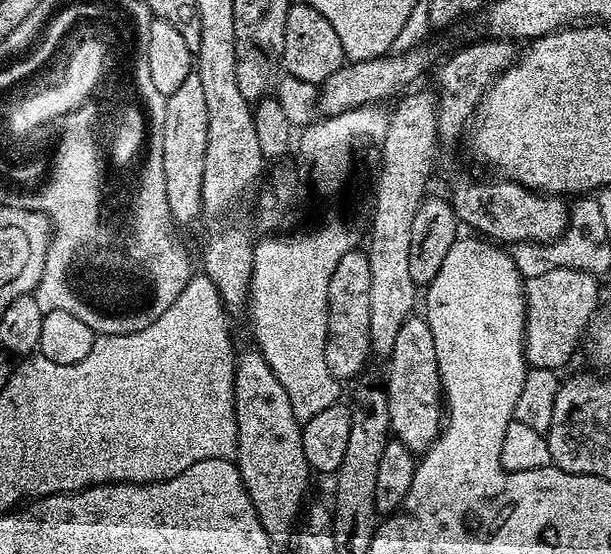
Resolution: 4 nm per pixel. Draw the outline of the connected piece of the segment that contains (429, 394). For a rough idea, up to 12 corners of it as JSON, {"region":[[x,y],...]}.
{"region":[[408,317],[386,359],[395,440],[423,453],[446,402],[434,331]]}

